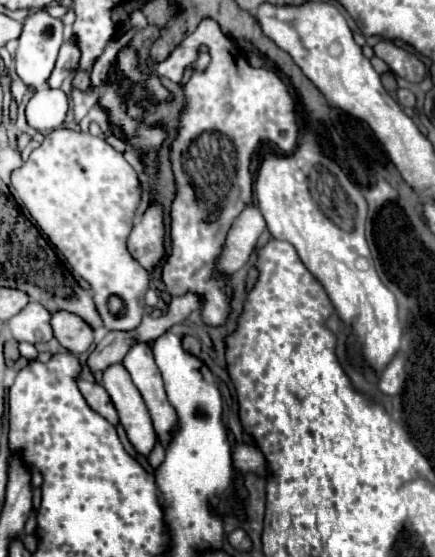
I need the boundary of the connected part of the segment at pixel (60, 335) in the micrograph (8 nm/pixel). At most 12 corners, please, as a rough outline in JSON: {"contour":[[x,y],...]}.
{"contour":[[70,312],[52,314],[54,338],[72,354],[94,342],[92,328]]}

